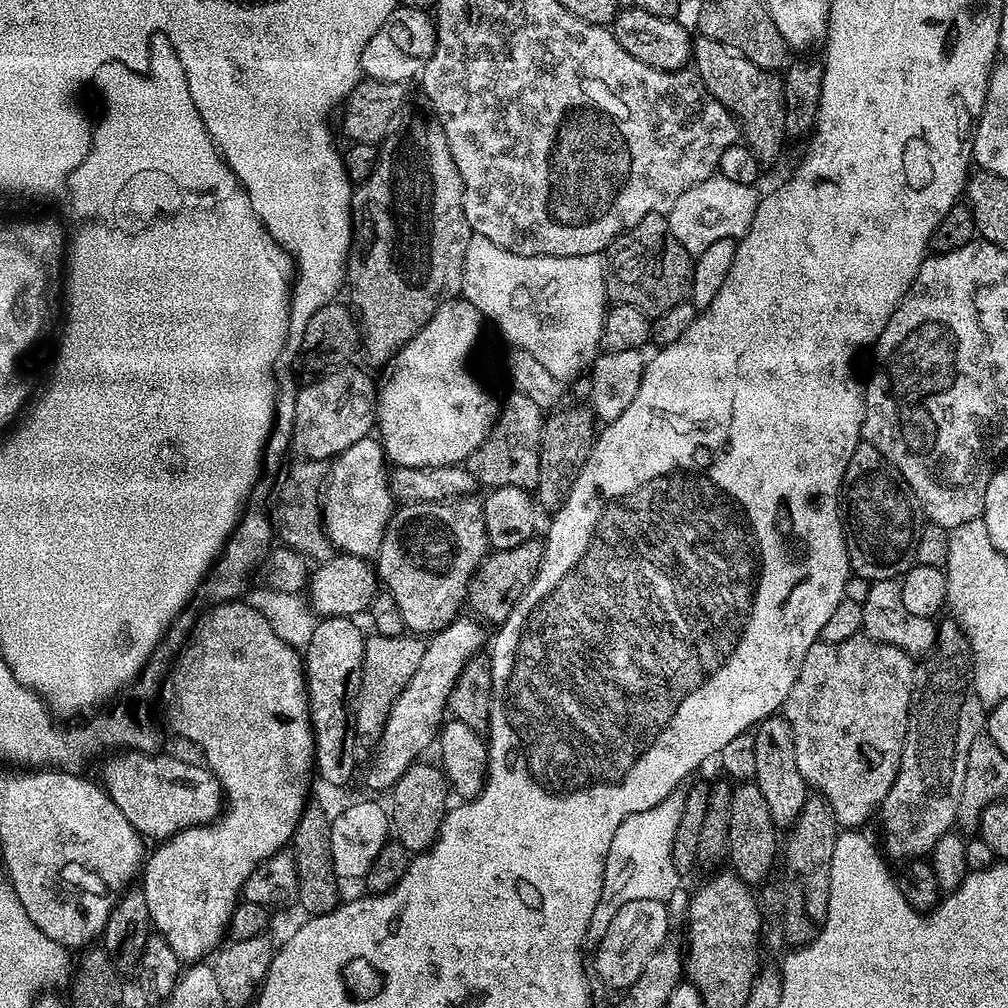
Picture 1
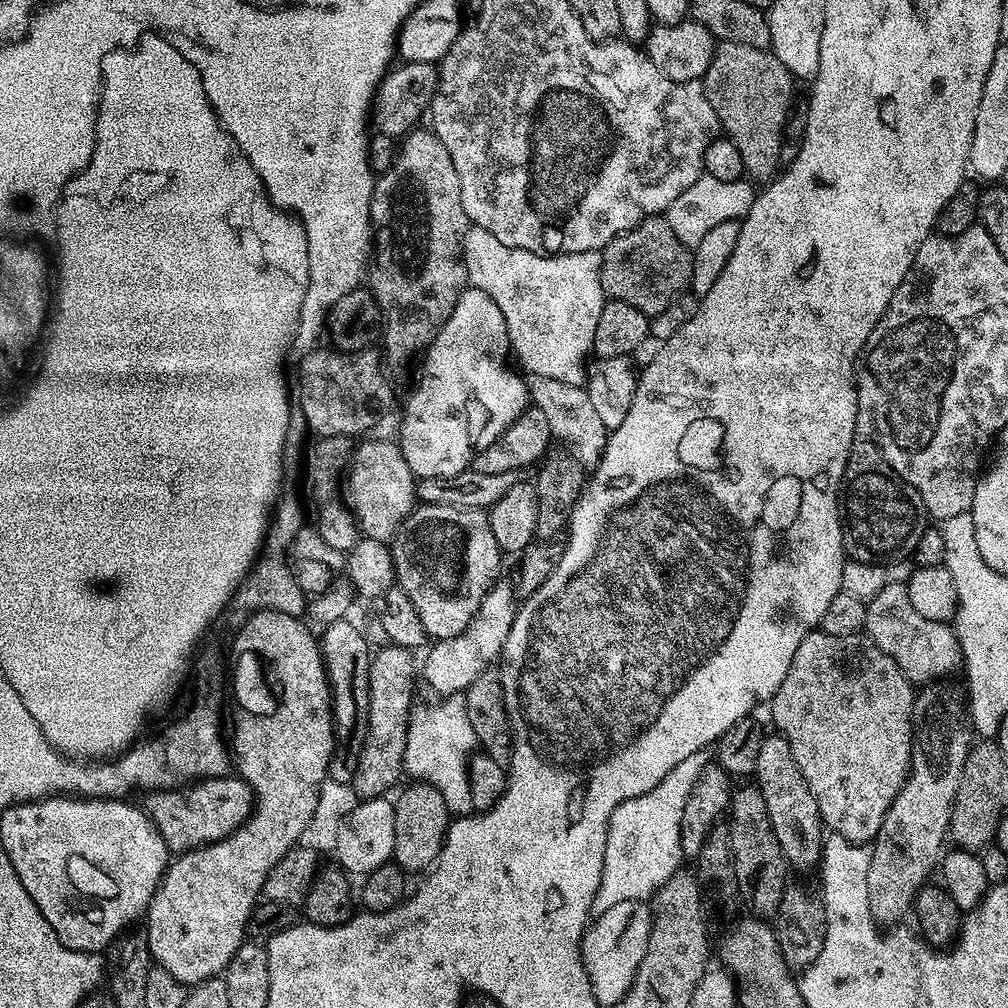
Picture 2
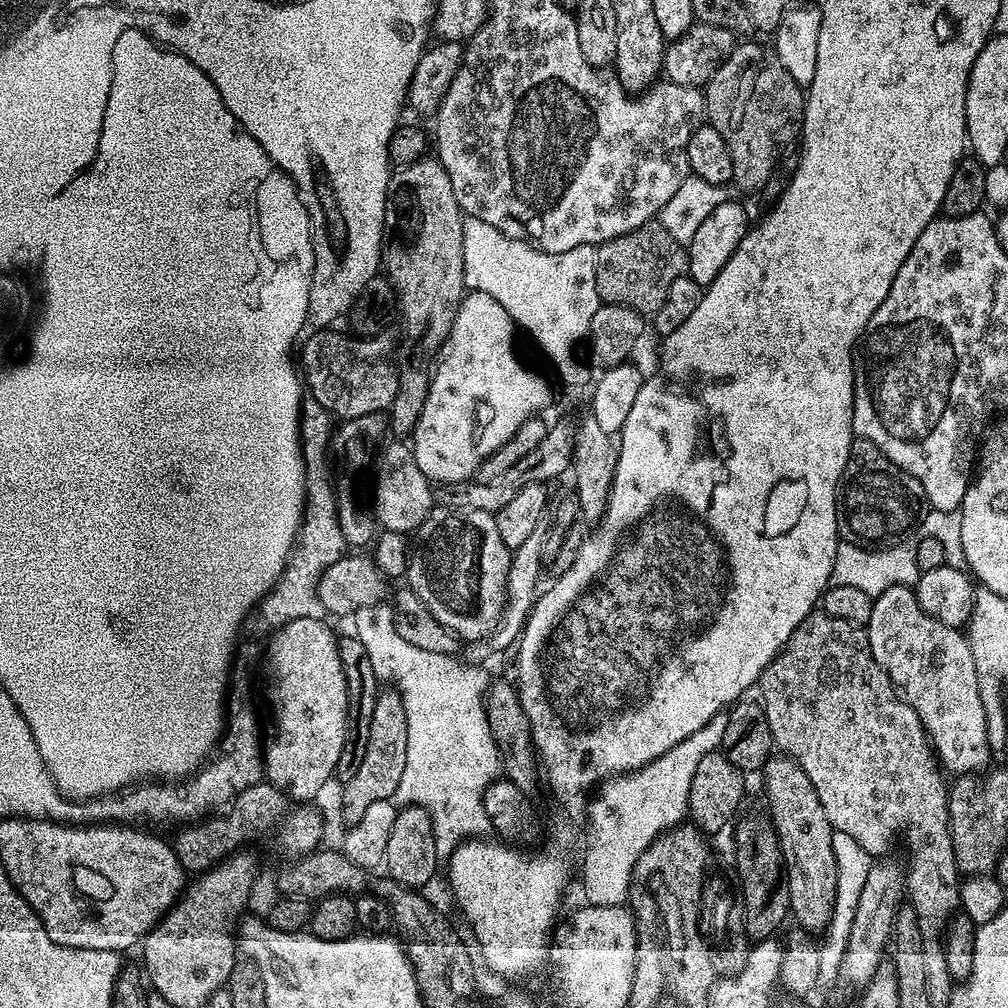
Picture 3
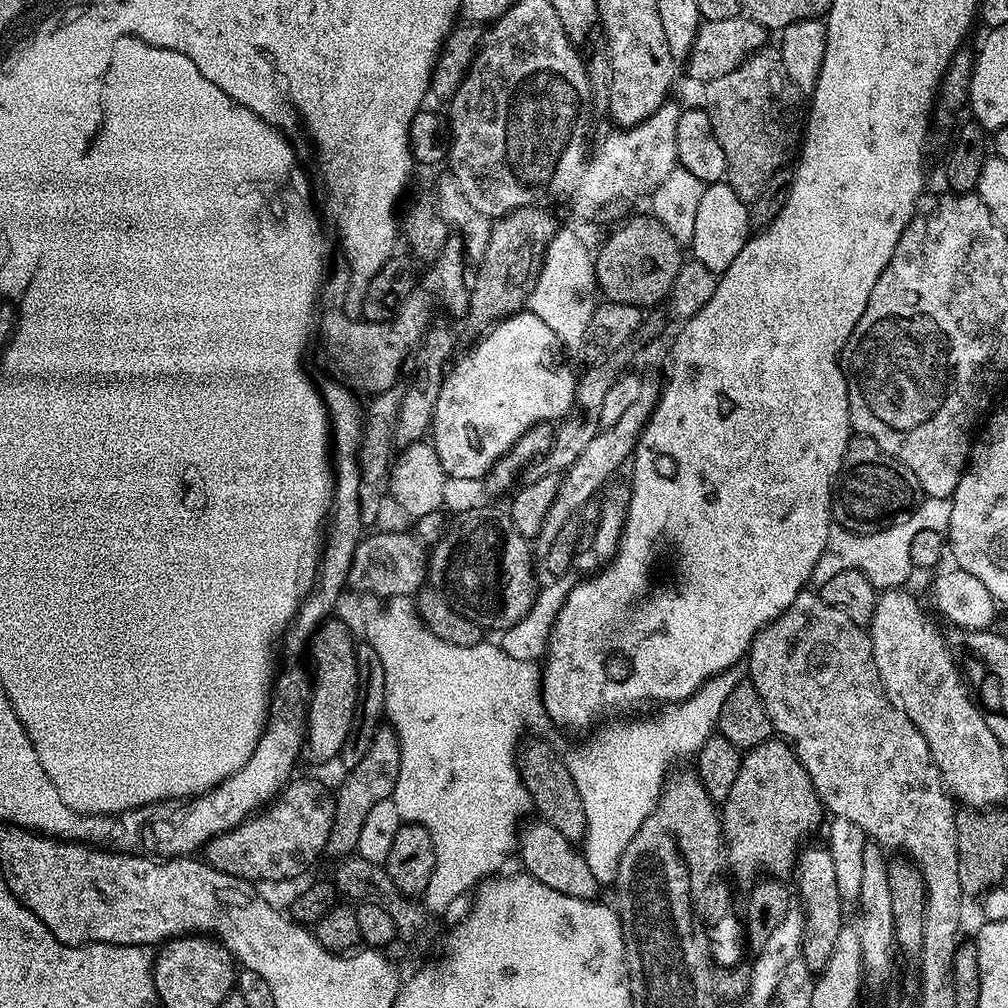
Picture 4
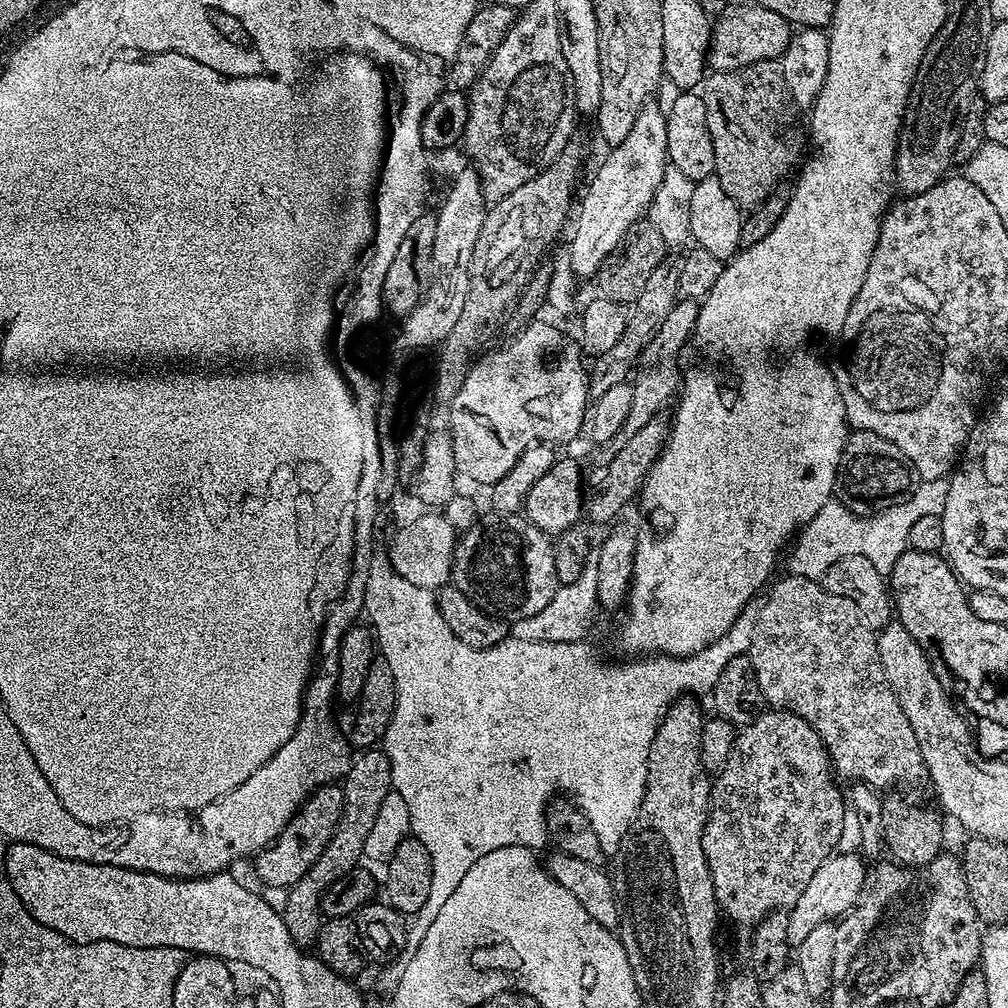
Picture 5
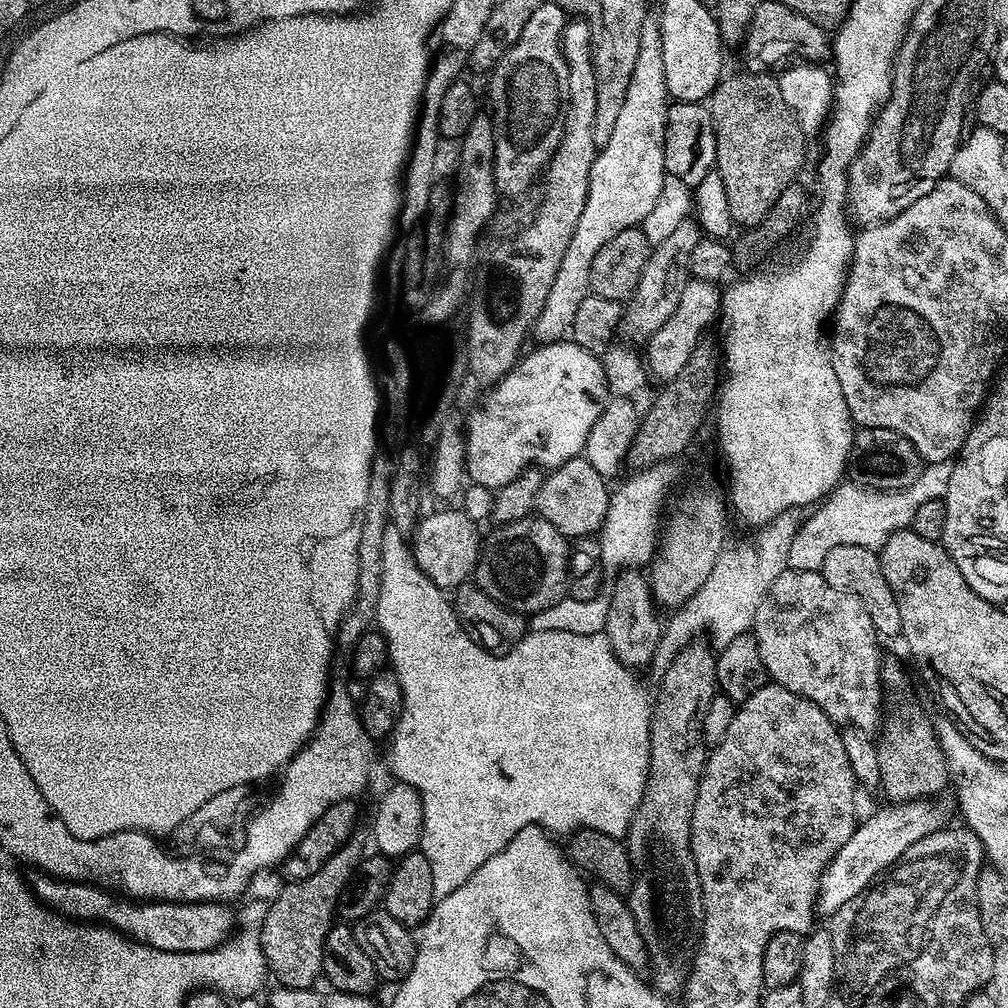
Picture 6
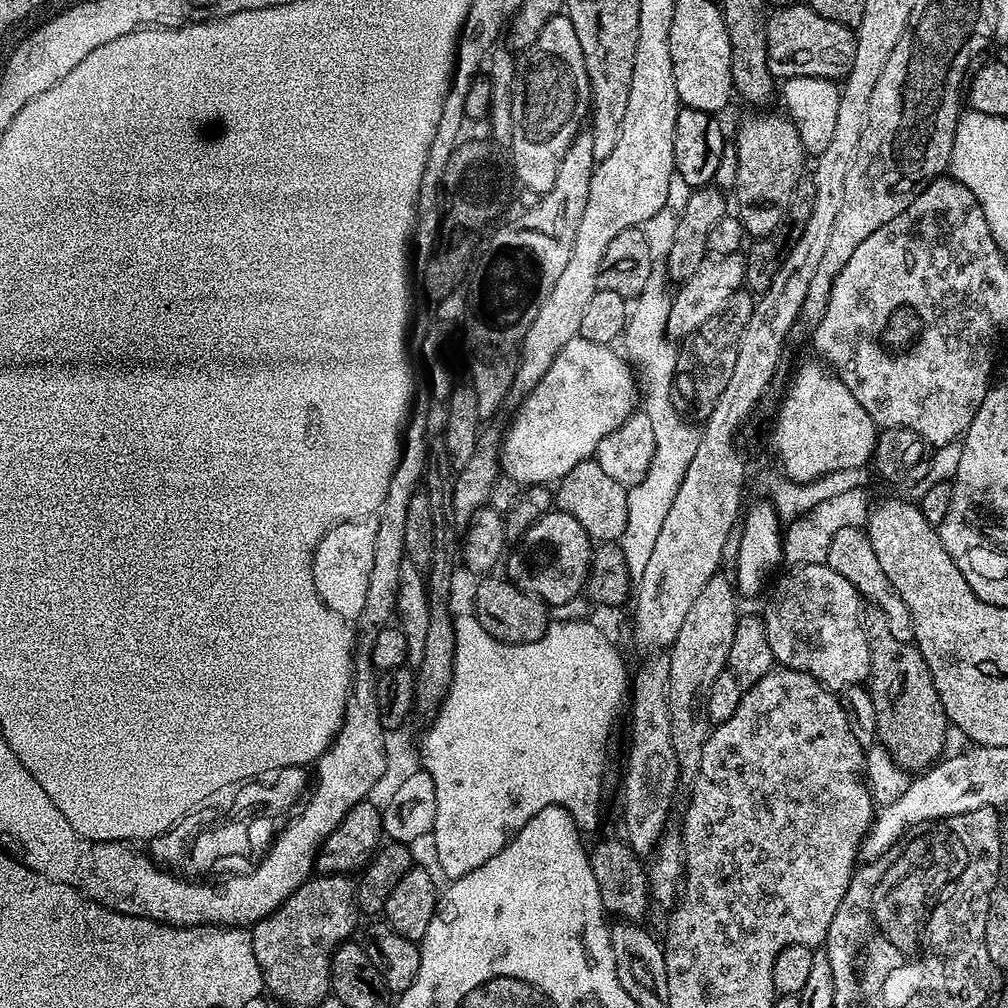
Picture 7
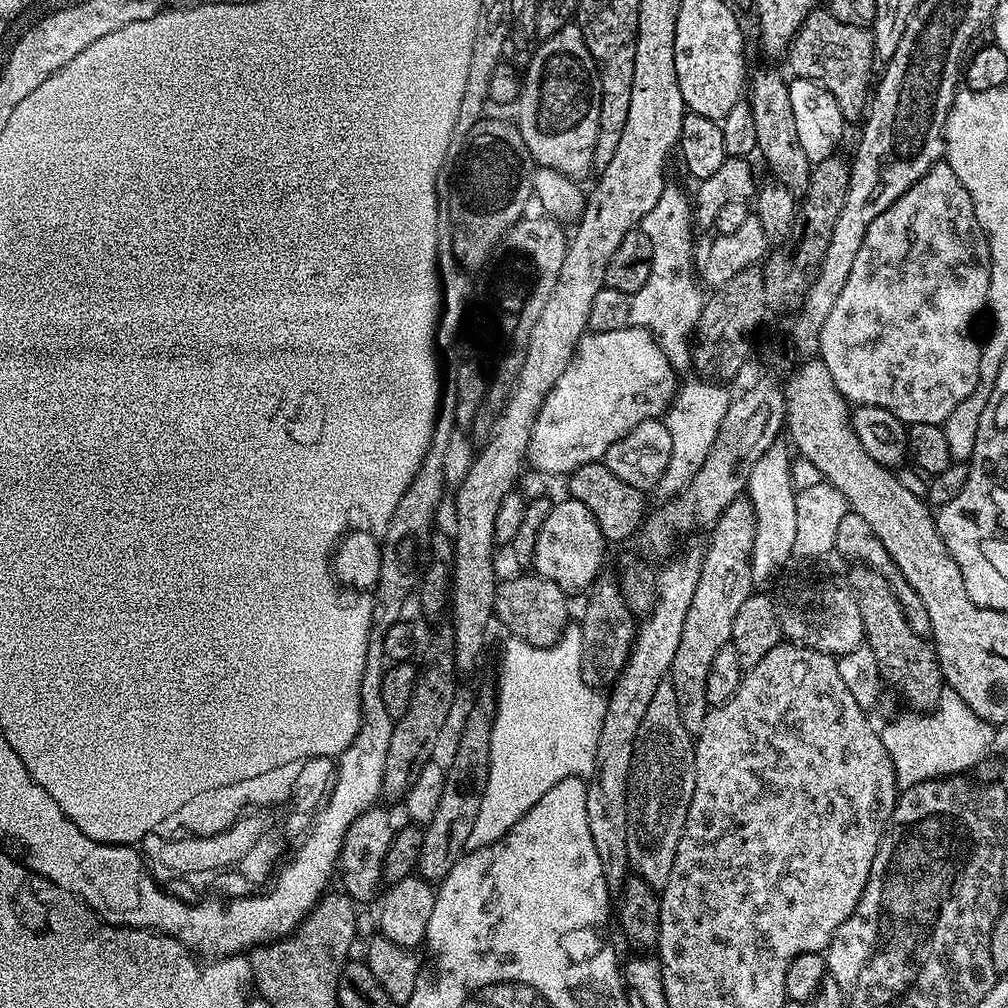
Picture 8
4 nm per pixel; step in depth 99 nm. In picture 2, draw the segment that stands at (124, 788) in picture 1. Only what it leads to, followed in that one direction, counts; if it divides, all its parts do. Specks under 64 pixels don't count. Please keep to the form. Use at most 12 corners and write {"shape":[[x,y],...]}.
{"shape":[[236,774],[152,790],[142,807],[172,854],[238,830],[254,807]]}

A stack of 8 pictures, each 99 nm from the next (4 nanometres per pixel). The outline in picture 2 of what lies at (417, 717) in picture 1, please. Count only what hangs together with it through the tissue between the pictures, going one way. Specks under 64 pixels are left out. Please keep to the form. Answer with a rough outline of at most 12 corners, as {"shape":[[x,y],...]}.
{"shape":[[504,578],[454,638],[435,641],[422,680],[437,697],[501,659],[518,593]]}

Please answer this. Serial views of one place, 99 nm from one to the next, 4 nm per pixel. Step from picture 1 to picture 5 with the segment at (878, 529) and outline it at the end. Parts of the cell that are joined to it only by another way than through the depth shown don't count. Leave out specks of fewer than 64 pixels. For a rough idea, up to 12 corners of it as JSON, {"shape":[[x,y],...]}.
{"shape":[[849,431],[838,496],[857,516],[914,488],[912,463],[886,438]]}

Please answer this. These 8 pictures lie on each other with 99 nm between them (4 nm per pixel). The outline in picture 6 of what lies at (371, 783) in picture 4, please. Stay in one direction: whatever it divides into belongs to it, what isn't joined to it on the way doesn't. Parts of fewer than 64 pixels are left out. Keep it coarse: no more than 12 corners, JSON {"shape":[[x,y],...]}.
{"shape":[[363,831],[310,878],[285,883],[260,945],[279,983],[311,989]]}

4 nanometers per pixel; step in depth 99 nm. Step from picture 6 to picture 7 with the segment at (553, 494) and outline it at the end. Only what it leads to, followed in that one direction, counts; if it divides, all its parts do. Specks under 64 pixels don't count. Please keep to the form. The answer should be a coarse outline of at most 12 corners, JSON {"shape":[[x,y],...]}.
{"shape":[[594,458],[554,488],[557,509],[596,542],[626,530],[628,489]]}

